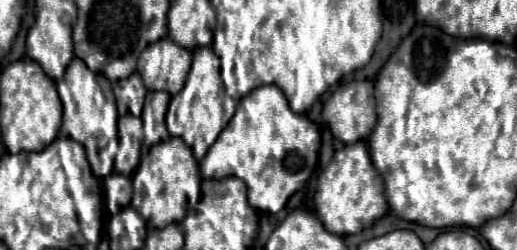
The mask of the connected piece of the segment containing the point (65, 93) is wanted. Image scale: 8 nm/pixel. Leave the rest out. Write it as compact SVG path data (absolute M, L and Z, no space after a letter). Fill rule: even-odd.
M77 57L67 67L63 81L57 83L59 97L63 101L63 127L65 137L75 139L87 151L87 159L95 177L107 177L113 173L113 157L117 153L117 105L111 83L101 75L93 73Z

